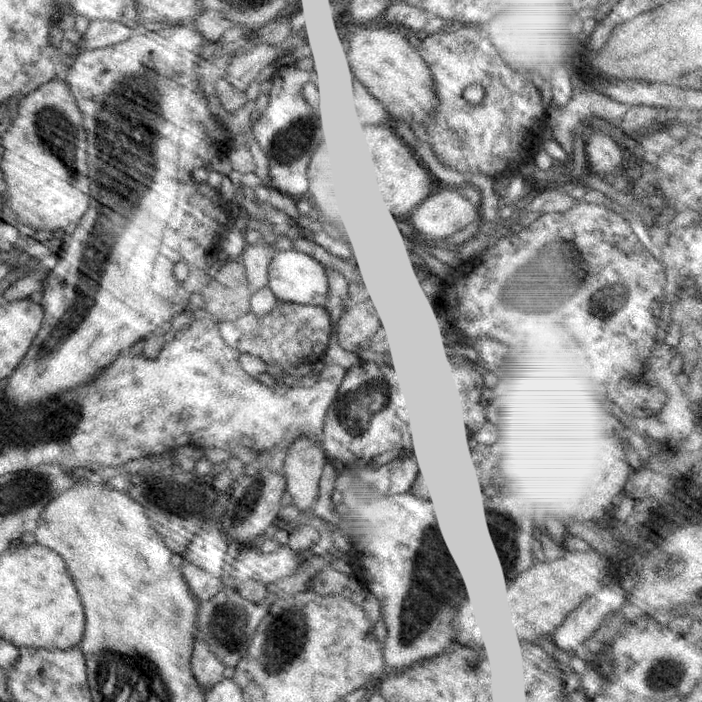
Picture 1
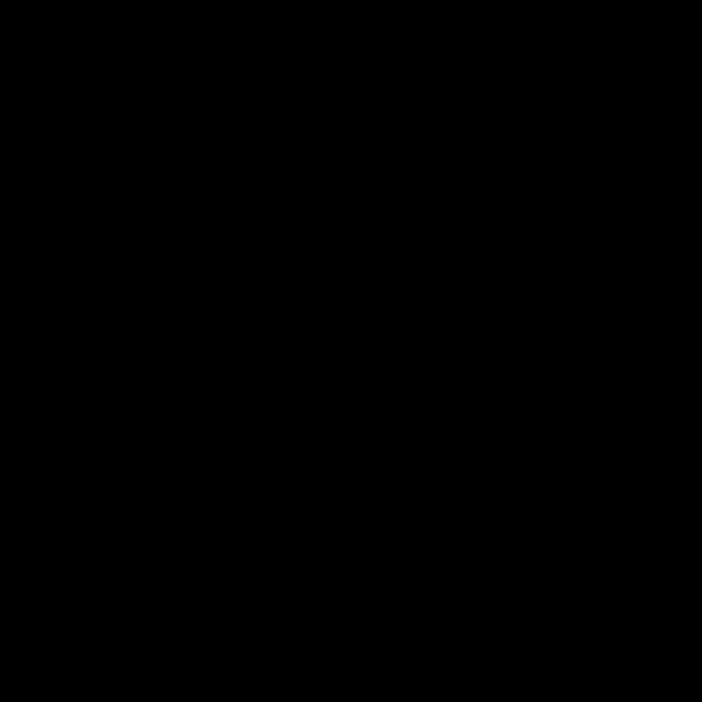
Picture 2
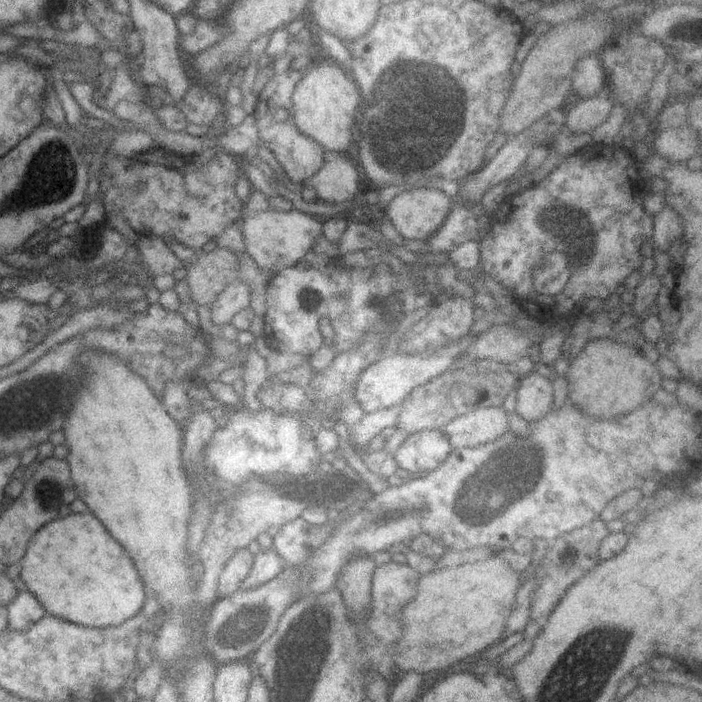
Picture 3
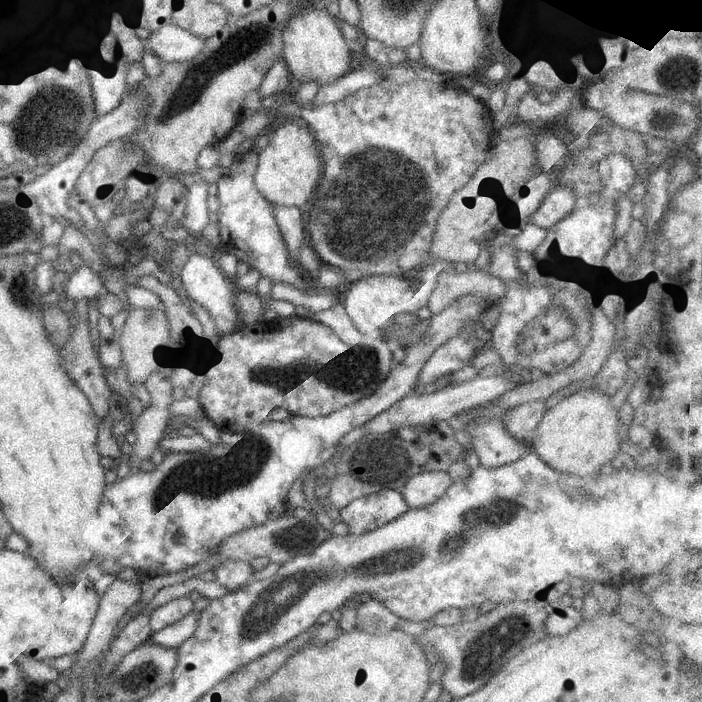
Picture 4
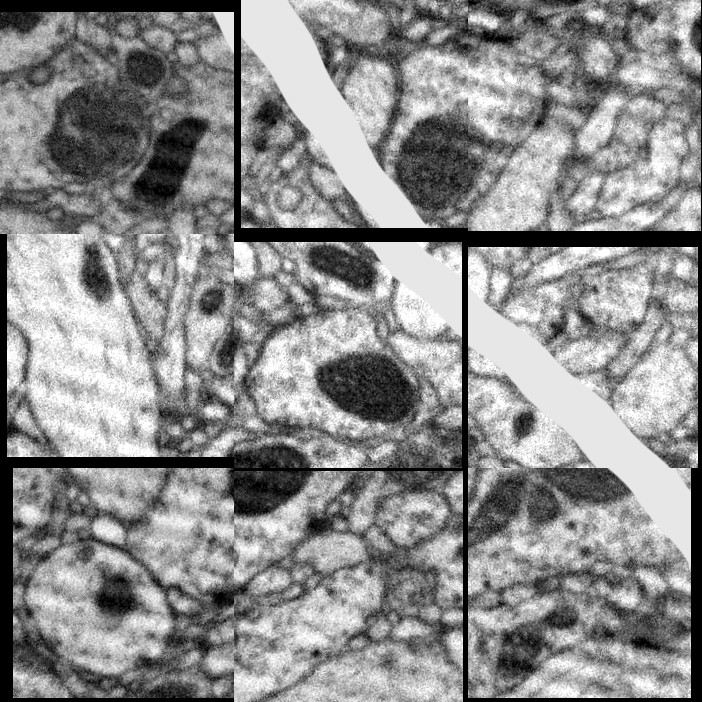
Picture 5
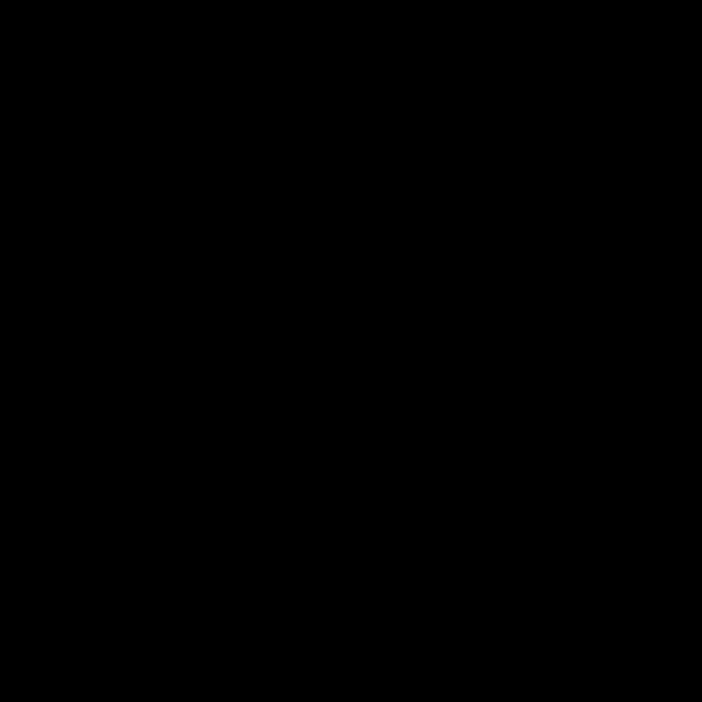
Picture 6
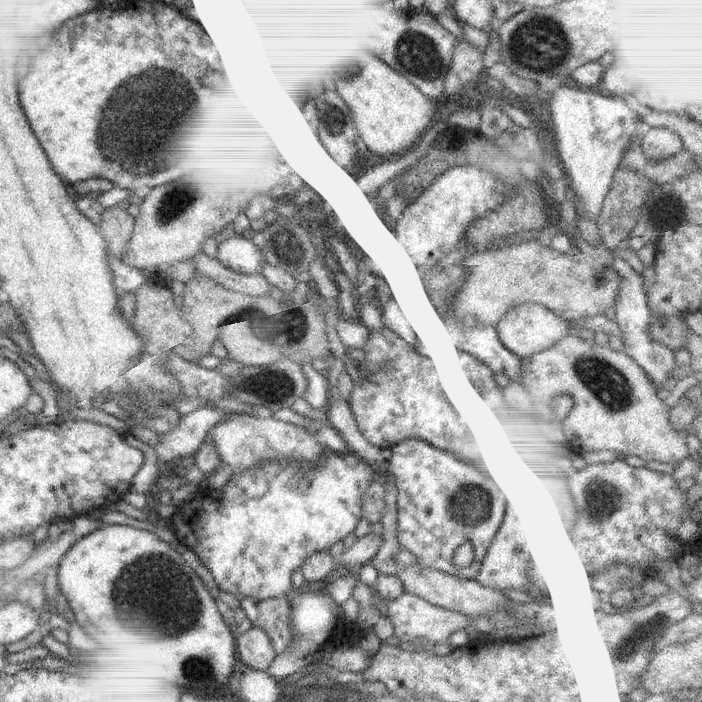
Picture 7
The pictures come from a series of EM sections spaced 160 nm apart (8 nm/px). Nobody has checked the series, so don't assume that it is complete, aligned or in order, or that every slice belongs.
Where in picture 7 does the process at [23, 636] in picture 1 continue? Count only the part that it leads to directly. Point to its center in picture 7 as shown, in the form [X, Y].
[133, 595]

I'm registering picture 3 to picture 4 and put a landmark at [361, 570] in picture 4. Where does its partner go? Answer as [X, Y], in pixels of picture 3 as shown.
[416, 513]

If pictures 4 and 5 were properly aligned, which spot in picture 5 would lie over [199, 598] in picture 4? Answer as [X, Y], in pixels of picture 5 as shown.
[243, 613]

